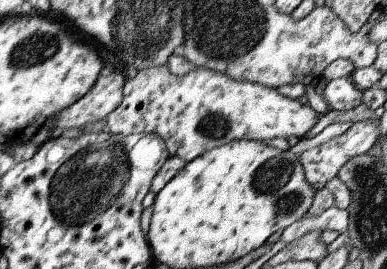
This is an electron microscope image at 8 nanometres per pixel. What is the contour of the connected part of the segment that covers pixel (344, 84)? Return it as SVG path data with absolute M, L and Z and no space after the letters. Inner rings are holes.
M351 76L328 81L322 97L339 112L347 112L363 104L363 91L357 88Z

